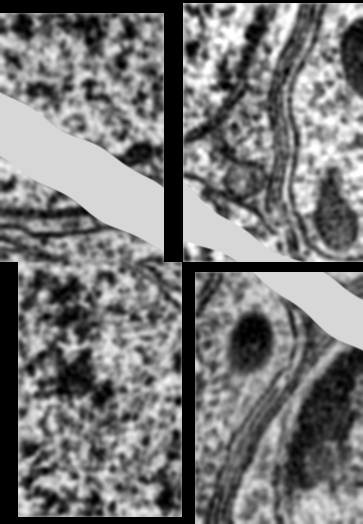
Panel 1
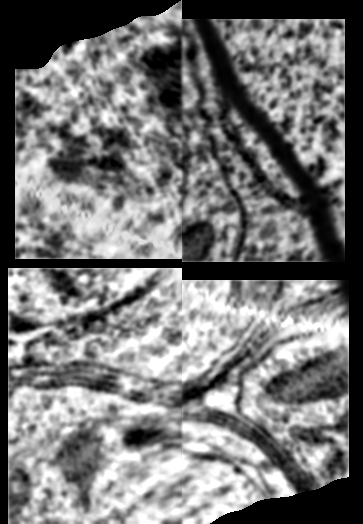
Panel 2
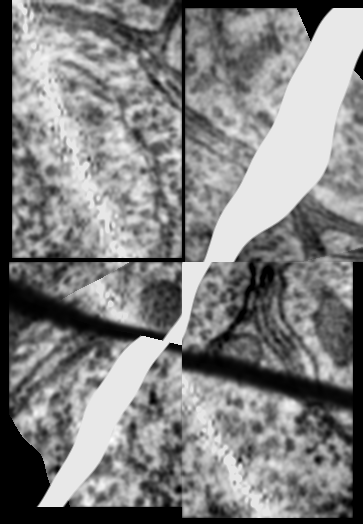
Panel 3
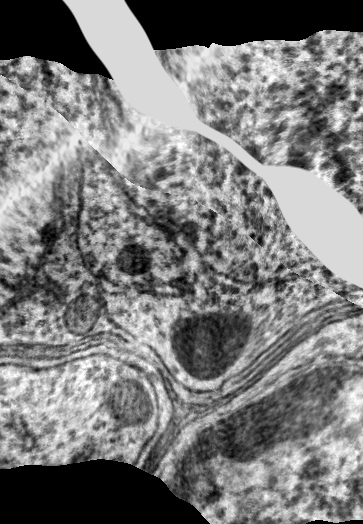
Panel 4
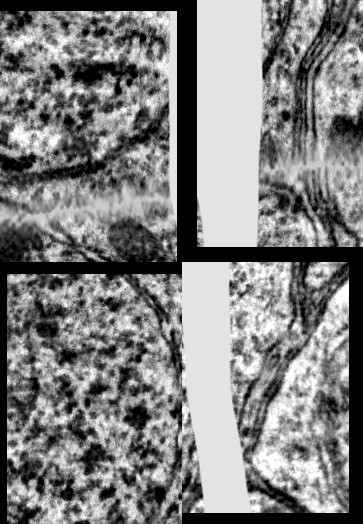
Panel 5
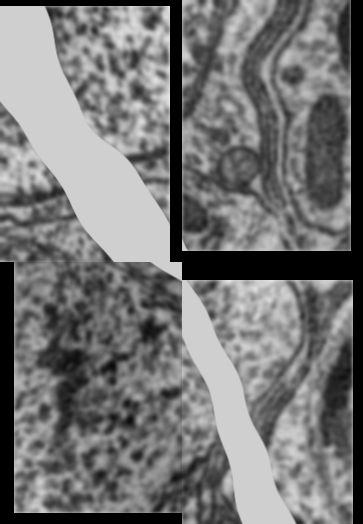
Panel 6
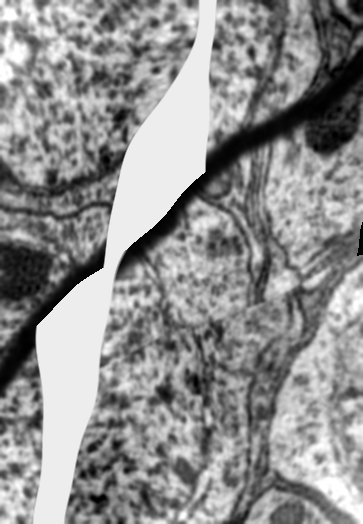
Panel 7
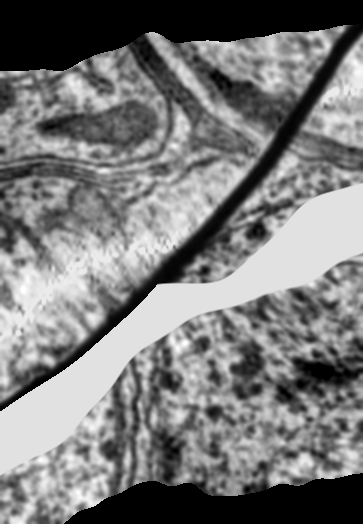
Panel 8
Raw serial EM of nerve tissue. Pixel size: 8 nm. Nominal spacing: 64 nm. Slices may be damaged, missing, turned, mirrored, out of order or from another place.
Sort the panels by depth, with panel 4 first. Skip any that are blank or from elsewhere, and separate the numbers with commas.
4, 1, 8, 6, 2, 3, 5, 7

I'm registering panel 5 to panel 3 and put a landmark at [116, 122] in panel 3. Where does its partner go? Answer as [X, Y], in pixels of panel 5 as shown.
[172, 445]

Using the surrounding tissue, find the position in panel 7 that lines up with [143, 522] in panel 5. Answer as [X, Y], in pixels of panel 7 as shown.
[174, 506]

